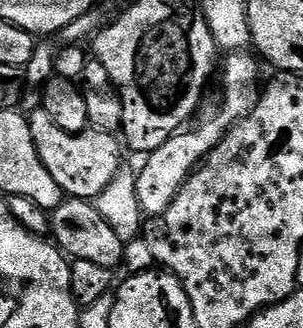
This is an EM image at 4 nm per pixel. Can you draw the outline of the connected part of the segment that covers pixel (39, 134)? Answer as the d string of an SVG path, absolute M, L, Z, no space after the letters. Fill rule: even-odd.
M42 109L32 110L29 122L33 133L33 145L37 145L37 153L45 169L53 173L53 181L61 185L64 196L94 201L101 189L105 189L105 185L109 185L109 181L113 181L115 174L120 171L120 140L112 132L88 129L76 135L65 133L65 129L57 129L57 125L53 125L49 113Z

